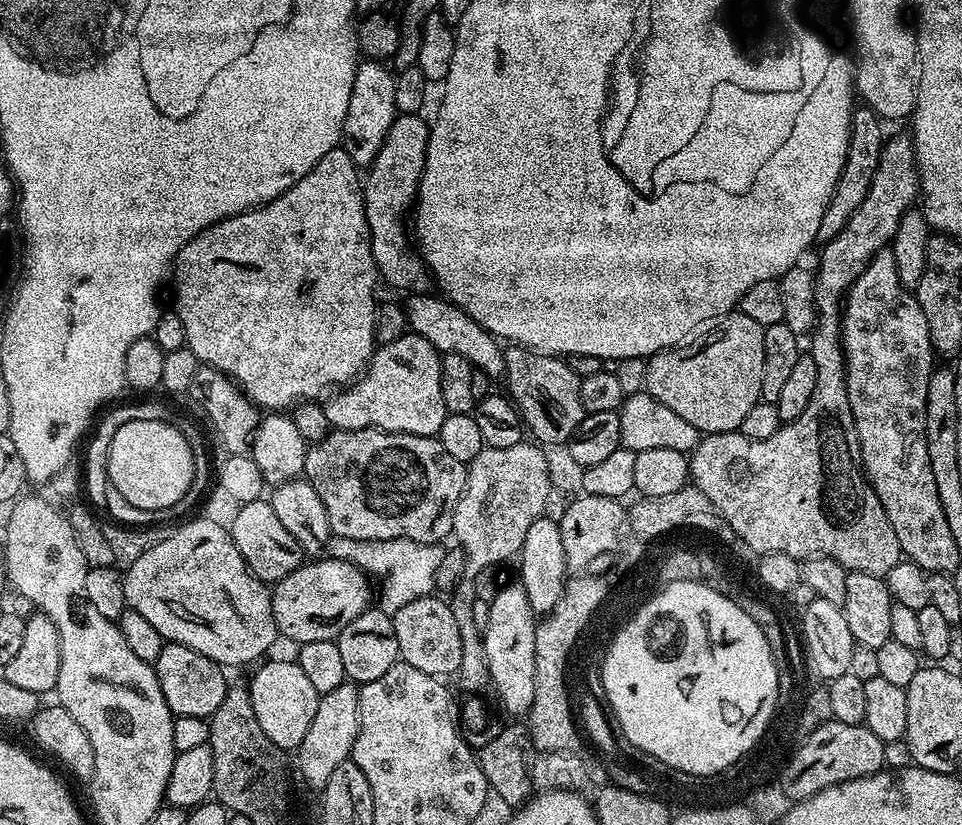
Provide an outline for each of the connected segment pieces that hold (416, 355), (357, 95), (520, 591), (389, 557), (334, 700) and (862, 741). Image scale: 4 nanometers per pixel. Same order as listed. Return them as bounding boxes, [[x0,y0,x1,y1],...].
[[323,334,449,436],[341,58,398,168],[482,582,537,717],[326,535,446,614],[294,682,360,794],[780,720,885,802]]

